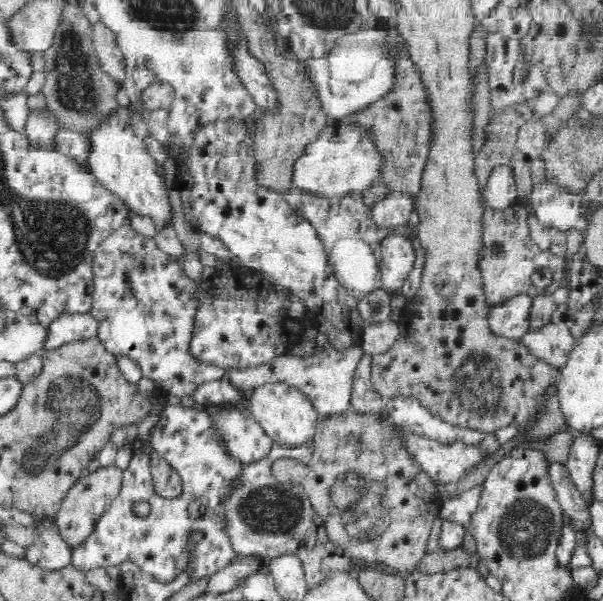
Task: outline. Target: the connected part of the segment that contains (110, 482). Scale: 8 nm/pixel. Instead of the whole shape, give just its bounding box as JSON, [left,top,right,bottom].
[55,464,122,551]

